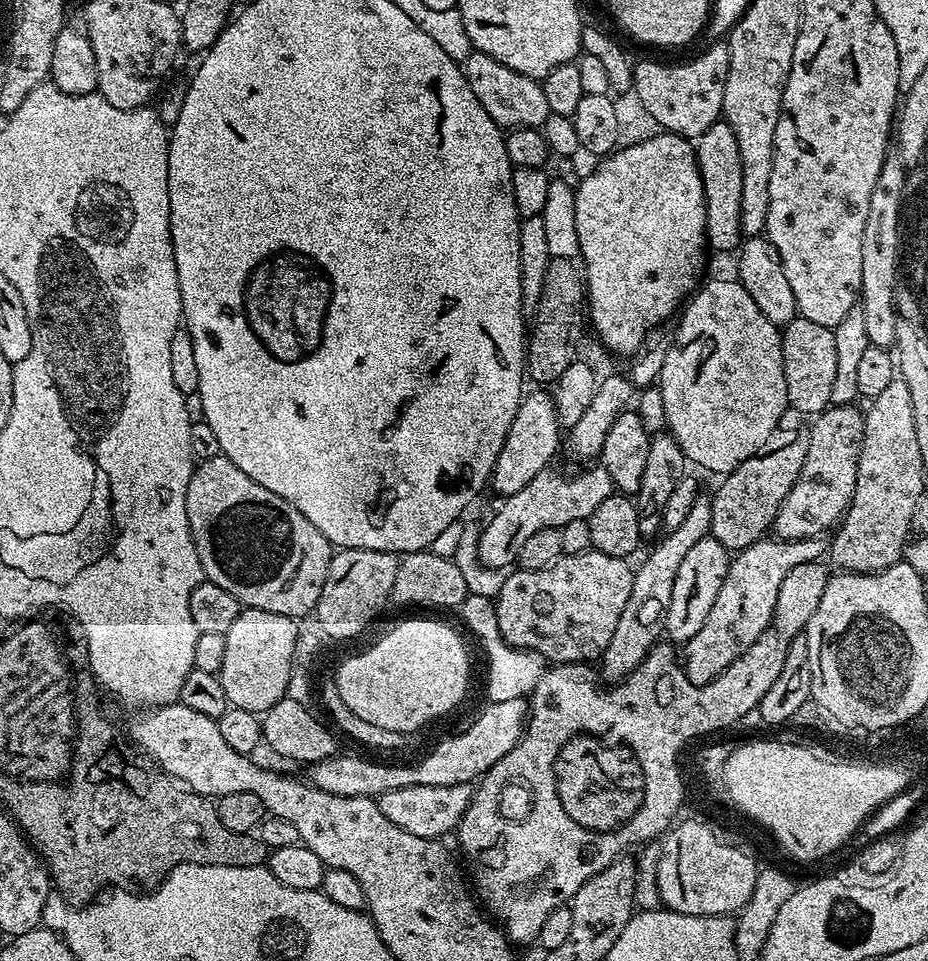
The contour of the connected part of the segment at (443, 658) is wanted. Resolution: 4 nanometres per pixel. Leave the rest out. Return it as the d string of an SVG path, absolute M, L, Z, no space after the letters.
M404 620L365 652L348 656L334 673L336 692L370 726L412 734L415 728L452 712L468 692L464 640L440 620Z

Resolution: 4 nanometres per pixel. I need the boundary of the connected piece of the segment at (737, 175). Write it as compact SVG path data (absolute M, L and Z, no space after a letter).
M721 118L716 121L706 134L702 134L694 144L696 161L700 167L702 190L704 191L704 205L706 206L706 244L716 252L735 253L745 239L742 230L742 154L738 151L738 138L734 138L734 130L728 121Z

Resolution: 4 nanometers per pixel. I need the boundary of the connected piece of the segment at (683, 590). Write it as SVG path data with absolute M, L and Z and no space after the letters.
M712 535L694 542L694 547L687 552L686 558L682 558L678 574L674 577L674 594L670 594L670 610L664 619L664 632L669 641L687 642L694 638L694 634L698 634L698 630L702 630L710 609L718 598L718 590L722 590L722 582L726 582L729 563L729 548L722 546L722 542L718 542Z

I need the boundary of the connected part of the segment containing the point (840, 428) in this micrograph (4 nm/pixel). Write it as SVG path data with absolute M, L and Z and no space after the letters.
M837 404L825 408L811 421L810 450L806 450L802 474L798 474L798 482L794 482L790 494L786 494L771 526L775 539L811 540L823 537L823 532L828 527L831 529L848 511L848 503L852 501L861 479L858 462L863 444L864 415L852 404Z

